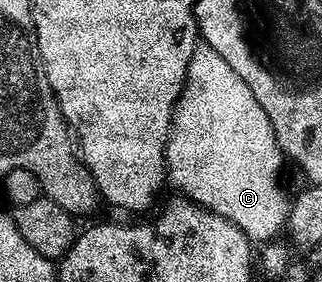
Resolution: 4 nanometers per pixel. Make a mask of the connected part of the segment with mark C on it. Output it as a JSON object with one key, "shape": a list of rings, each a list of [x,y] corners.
{"shape":[[[199,41],[194,46],[193,59],[189,62],[189,72],[186,84],[182,88],[182,95],[178,98],[177,105],[174,106],[174,120],[170,127],[170,140],[166,144],[166,173],[169,185],[174,185],[178,189],[175,191],[195,202],[197,206],[201,206],[202,209],[224,216],[224,220],[236,224],[236,228],[240,228],[251,243],[266,244],[277,239],[274,237],[278,233],[283,233],[286,217],[290,215],[288,194],[286,198],[285,192],[282,191],[282,162],[284,163],[284,155],[282,149],[278,146],[272,124],[268,120],[264,108],[260,108],[260,100],[256,100],[256,96],[252,96],[252,88],[248,88],[248,84],[244,84],[244,80],[240,80],[240,76],[236,76],[236,72],[232,72],[231,65],[228,64],[228,60],[224,60],[224,56],[220,56],[220,52],[216,52],[207,42]]]}

